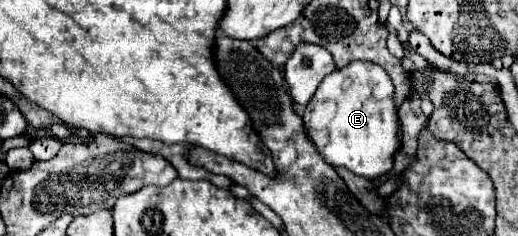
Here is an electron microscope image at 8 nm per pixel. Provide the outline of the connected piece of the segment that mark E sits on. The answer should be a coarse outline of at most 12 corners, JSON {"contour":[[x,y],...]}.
{"contour":[[354,60],[302,120],[328,164],[368,180],[398,150],[394,86]]}

